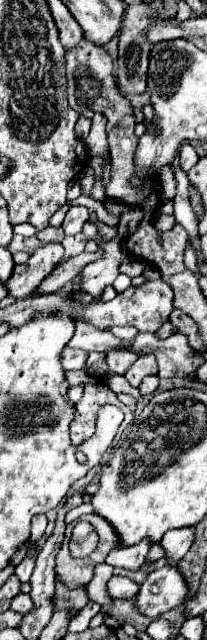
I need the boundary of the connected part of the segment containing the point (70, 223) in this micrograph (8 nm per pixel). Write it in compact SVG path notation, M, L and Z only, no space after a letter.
M71 205L69 211L67 211L67 215L65 215L65 221L63 221L65 235L77 235L87 219L89 219L89 209L87 207L83 207L83 205Z

